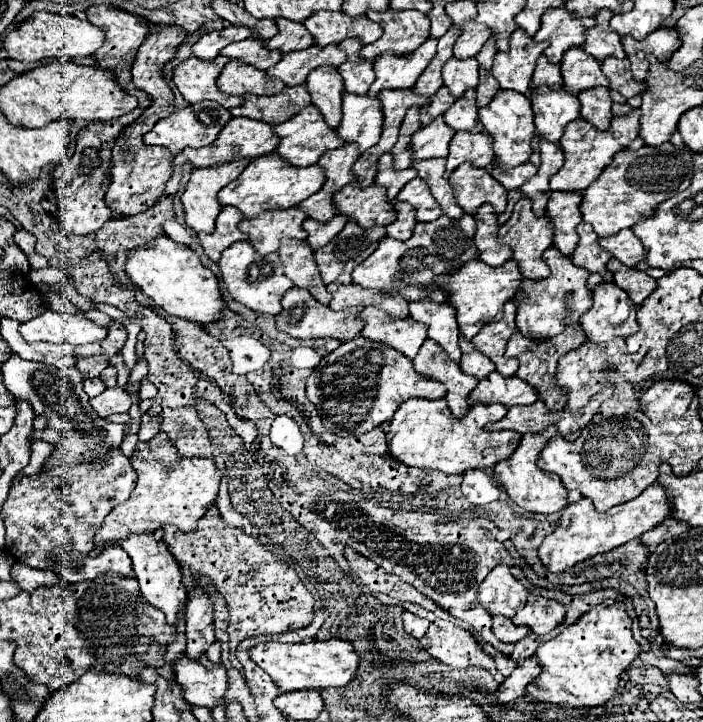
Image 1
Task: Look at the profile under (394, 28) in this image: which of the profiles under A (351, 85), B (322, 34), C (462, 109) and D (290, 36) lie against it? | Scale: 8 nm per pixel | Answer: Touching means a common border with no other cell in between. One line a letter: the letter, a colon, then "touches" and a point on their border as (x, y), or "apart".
A: touches (362, 57)
B: touches (375, 23)
C: apart
D: apart

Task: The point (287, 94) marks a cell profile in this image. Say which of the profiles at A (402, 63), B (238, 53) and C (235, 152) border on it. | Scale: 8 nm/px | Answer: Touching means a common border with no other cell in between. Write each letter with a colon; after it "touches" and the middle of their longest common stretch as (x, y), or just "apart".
A: apart
B: apart
C: touches (253, 118)

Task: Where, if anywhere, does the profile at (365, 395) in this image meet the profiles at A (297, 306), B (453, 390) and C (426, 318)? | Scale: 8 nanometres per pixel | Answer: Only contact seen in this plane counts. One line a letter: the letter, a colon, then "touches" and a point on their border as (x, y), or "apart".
A: touches (351, 338)
B: touches (429, 377)
C: apart

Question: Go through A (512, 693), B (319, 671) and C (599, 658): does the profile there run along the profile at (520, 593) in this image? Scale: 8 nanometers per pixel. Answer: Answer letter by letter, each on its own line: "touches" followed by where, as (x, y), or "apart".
A: apart
B: apart
C: apart

